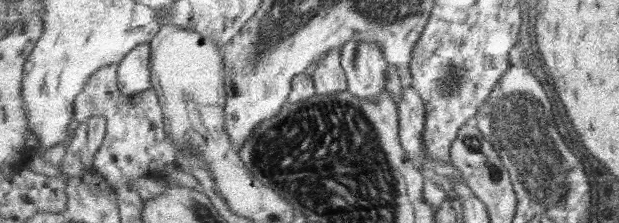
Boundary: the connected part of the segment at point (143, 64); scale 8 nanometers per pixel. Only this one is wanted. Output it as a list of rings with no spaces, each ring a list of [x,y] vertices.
[[[149,43],[138,45],[120,63],[118,84],[126,96],[132,96],[151,88],[151,47]]]

